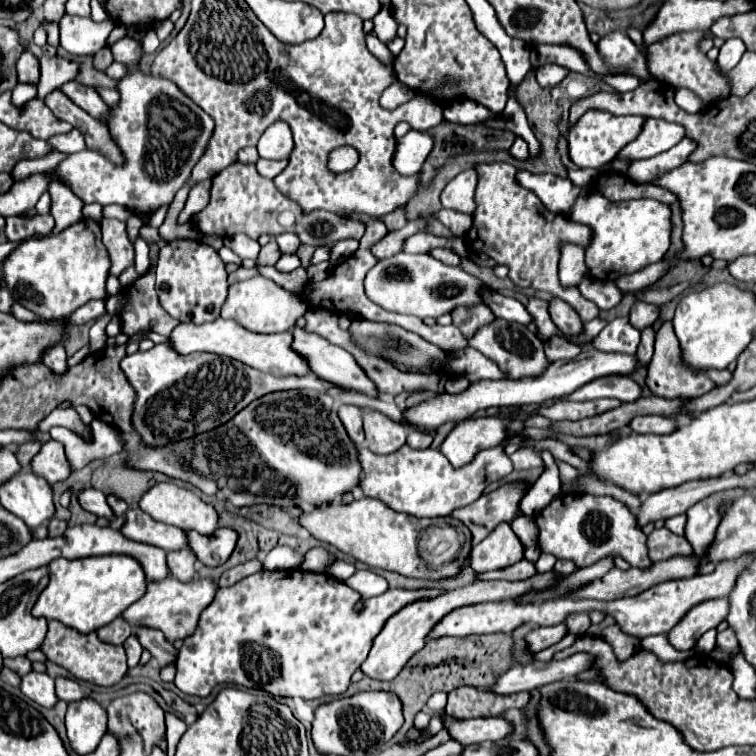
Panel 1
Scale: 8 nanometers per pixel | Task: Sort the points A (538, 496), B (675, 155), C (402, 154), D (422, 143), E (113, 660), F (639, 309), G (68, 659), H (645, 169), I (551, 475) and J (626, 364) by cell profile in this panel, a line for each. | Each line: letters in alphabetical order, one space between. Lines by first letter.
A I
B H
C D
E G
F
J

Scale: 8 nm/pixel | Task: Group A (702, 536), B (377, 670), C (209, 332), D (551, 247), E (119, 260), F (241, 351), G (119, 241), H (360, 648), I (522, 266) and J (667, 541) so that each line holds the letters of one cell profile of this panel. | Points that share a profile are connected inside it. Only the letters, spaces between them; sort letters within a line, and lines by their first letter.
A
B
C F
D I
E G
H
J

